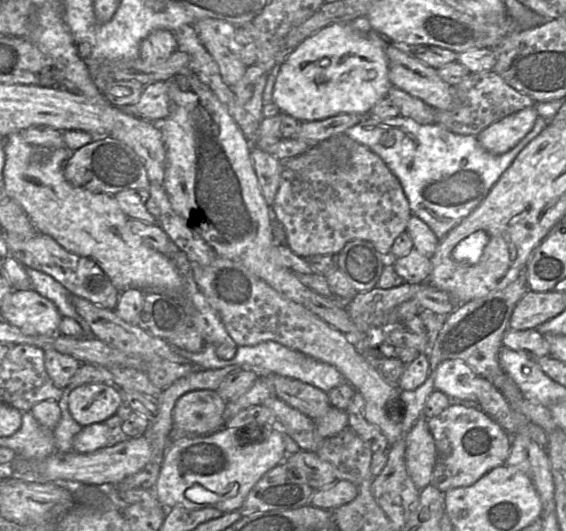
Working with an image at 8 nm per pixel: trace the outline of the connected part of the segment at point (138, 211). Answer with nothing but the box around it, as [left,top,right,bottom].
[113,189,159,224]

